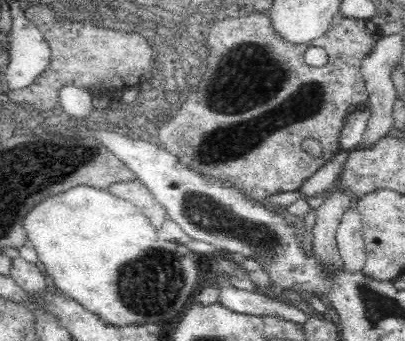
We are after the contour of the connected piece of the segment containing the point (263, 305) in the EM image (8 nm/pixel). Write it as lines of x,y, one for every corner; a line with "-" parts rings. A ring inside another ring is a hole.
226,284
219,289
217,301
228,310
234,310
235,313
247,314
248,316
276,315
289,321
294,321
299,325
304,325
306,319
311,313
307,307
295,307
287,305
279,300
262,296
257,292
237,289
235,286

